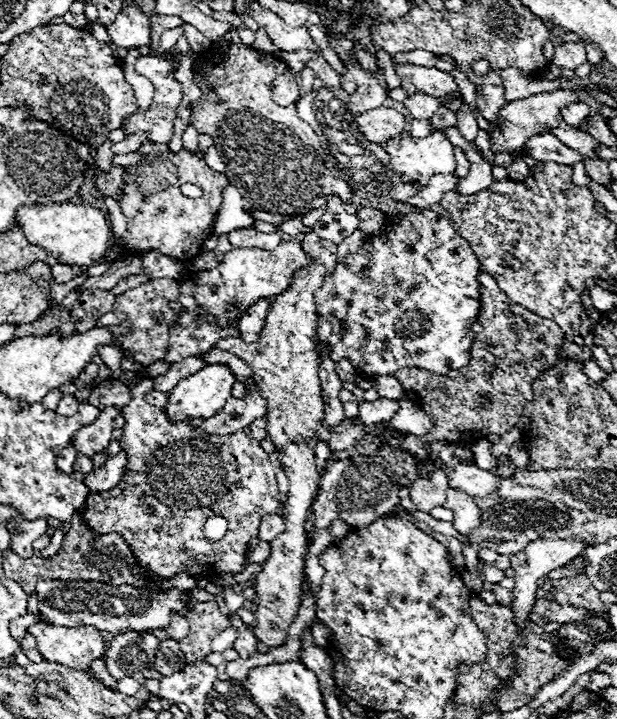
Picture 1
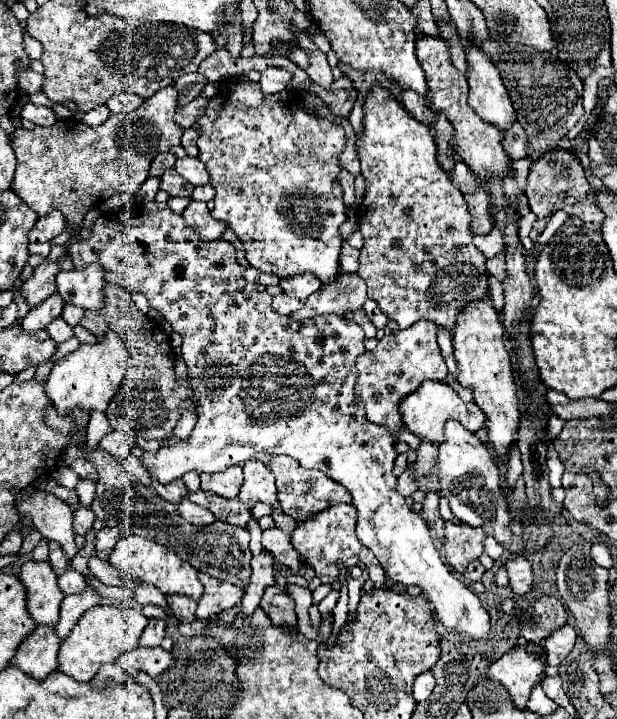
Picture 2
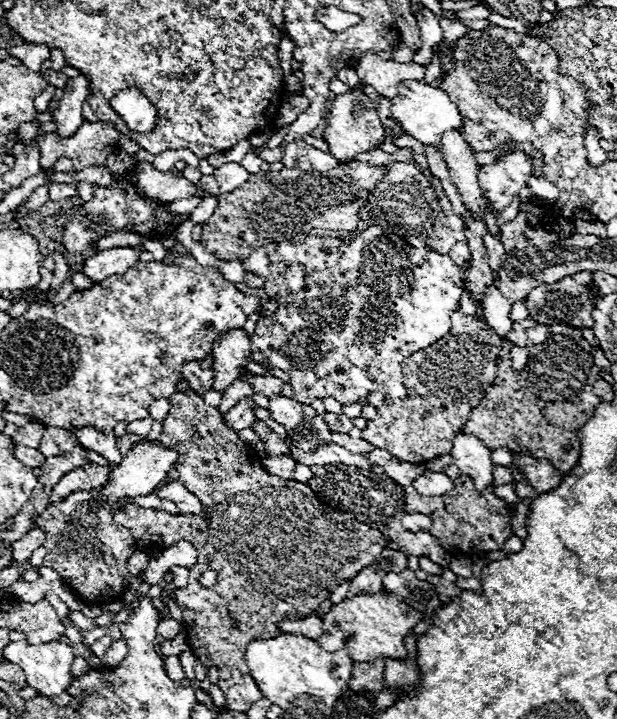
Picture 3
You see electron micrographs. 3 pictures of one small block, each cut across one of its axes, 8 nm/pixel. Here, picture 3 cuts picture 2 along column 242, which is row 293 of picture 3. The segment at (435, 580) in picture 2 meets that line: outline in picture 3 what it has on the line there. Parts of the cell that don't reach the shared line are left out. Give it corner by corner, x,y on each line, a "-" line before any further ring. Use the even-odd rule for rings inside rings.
378,226
366,228
350,242
344,238
298,234
286,242
254,250
242,264
246,270
266,278
264,292
268,296
276,294
280,304
274,322
260,316
252,334
250,356
254,362
268,362
290,374
292,398
302,400
302,404
310,404
314,398
334,398
342,404
354,404
372,390
392,398
408,398
402,384
402,360
450,332
450,314
458,310
458,300
464,294
464,272
448,254
440,254
430,246
414,248

